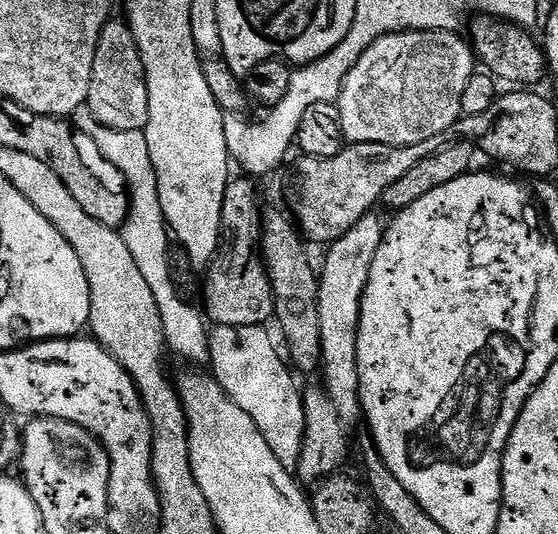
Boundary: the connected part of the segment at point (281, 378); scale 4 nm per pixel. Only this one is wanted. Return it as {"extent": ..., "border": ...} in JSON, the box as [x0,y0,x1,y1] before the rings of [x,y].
{"extent":[208,325,306,471],"border":[[[220,325],[211,328],[208,333],[208,365],[214,380],[220,383],[232,403],[236,403],[236,407],[240,407],[240,411],[244,411],[244,415],[248,415],[252,423],[256,423],[256,427],[264,435],[264,443],[268,443],[268,447],[272,449],[272,455],[280,459],[284,468],[294,471],[298,467],[306,430],[306,412],[302,406],[304,397],[300,389],[298,393],[298,385],[294,382],[295,374],[284,357],[282,362],[268,330],[269,328],[260,325]]]}

